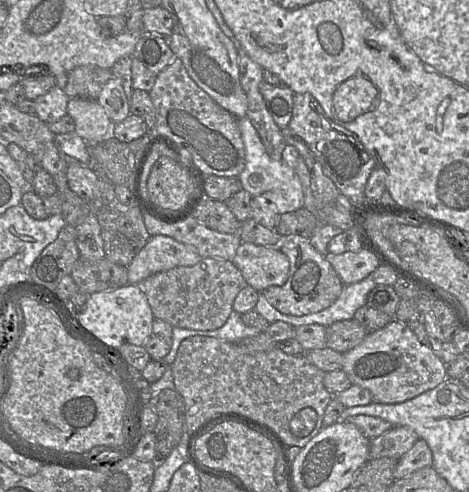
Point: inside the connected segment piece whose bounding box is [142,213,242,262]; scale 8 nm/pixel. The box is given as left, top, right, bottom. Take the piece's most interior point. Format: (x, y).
(208, 243)

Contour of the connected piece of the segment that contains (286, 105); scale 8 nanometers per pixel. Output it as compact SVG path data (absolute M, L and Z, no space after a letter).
M265 81L260 83L259 90L275 124L280 129L288 127L292 117L294 92L287 86L277 87Z

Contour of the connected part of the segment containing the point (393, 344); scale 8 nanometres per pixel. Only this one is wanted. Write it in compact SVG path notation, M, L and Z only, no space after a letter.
M393 318L386 326L369 332L364 340L343 353L341 369L352 384L367 389L373 402L401 403L431 390L447 378L447 365L431 349L422 344L412 328Z

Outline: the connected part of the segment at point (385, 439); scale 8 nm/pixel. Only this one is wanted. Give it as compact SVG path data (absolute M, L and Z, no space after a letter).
M393 426L382 435L370 440L368 460L389 457L399 459L419 439L409 426Z

